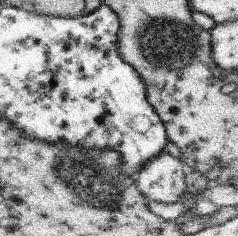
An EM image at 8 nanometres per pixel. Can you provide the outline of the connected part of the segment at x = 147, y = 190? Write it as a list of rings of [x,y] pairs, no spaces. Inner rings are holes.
[[[167,151],[160,152],[136,173],[138,190],[148,201],[177,202],[186,190],[187,170],[181,159]]]

